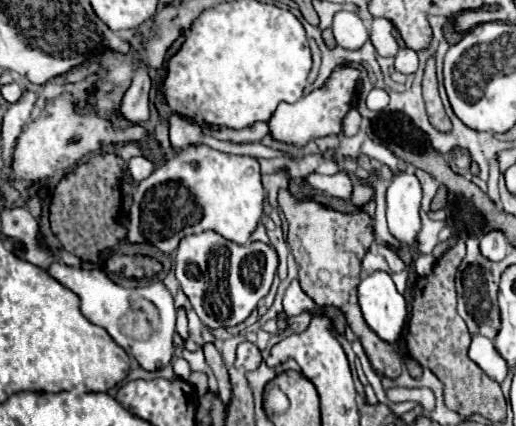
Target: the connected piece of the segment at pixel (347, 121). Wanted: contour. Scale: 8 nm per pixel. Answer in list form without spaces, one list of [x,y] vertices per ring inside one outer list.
[[[352,107],[352,109],[348,111],[348,115],[344,117],[342,133],[344,133],[344,135],[356,135],[356,133],[358,133],[358,127],[360,127],[360,121],[362,121],[362,117],[360,117],[358,109]]]

